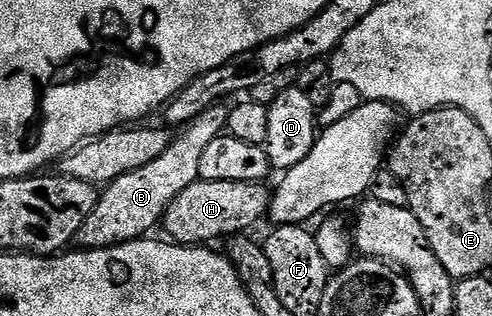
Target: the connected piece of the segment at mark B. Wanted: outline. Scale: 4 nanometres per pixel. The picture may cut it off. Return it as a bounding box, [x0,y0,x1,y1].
[75,104,230,250]

